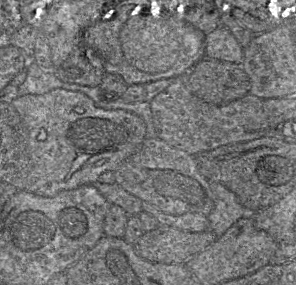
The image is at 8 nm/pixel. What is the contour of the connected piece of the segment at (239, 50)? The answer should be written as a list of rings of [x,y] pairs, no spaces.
[[[218,27],[208,33],[206,55],[211,60],[220,60],[241,66],[244,50],[226,27]]]

